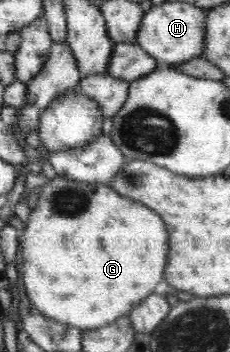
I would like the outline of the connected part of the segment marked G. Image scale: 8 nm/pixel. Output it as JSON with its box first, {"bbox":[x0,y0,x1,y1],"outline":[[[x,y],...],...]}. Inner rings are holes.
{"bbox":[17,176,170,330],"outline":[[[57,176],[53,180],[50,180],[44,185],[39,186],[39,198],[37,200],[37,204],[35,204],[35,208],[31,209],[29,219],[18,235],[18,250],[20,250],[20,254],[17,255],[17,264],[19,268],[20,279],[23,279],[24,291],[28,296],[29,302],[31,302],[32,305],[39,312],[41,312],[41,314],[44,314],[49,318],[53,318],[53,320],[59,320],[59,322],[69,322],[71,326],[76,326],[77,328],[82,328],[84,330],[99,328],[106,325],[107,323],[112,323],[114,320],[119,319],[120,316],[127,315],[128,312],[133,310],[133,308],[135,308],[144,298],[147,298],[147,296],[153,293],[154,288],[164,280],[167,251],[169,250],[170,246],[168,245],[168,232],[167,227],[165,226],[165,221],[160,216],[157,216],[157,214],[159,213],[155,212],[153,208],[146,206],[145,204],[141,204],[140,202],[135,202],[126,196],[121,196],[118,192],[115,192],[110,187],[110,185],[103,183],[86,183]]]}

